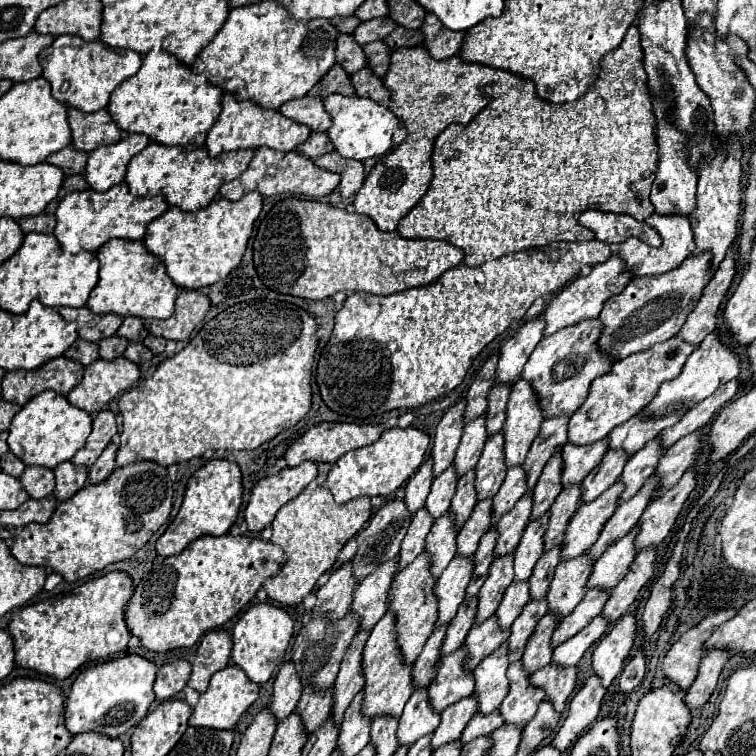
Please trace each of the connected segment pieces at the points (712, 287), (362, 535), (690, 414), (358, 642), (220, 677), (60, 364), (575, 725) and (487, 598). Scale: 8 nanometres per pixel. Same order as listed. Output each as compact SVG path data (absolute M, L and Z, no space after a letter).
M729 248L725 260L719 264L719 268L717 268L713 280L709 282L709 286L705 286L697 308L689 314L687 322L679 330L677 338L691 342L691 344L701 344L701 340L709 332L715 330L719 308L725 300L727 290L733 284L735 274L737 274L737 258L735 258L735 250Z
M391 500L385 506L381 506L377 510L377 514L371 518L371 522L367 524L367 528L363 528L357 534L357 542L359 542L359 550L355 554L355 562L353 562L353 574L357 580L363 580L367 574L371 574L379 564L383 564L385 560L391 560L399 554L401 542L407 534L409 522L411 522L413 514L407 512L405 500Z
M735 378L735 380L727 382L727 384L723 384L715 394L711 394L703 402L695 404L693 408L689 408L675 426L671 426L671 428L661 432L661 440L665 442L665 448L673 446L679 438L691 434L693 430L705 426L727 402L731 402L735 398L737 390L739 390L739 380Z
M361 634L361 638L353 638L341 662L341 670L335 680L335 698L333 698L333 714L337 720L343 718L343 710L347 708L347 704L365 686L361 660L363 660L363 648L365 648L367 638L369 634Z
M229 664L227 668L223 668L221 672L217 672L211 678L207 692L203 692L199 696L199 702L189 718L189 724L197 726L197 728L201 726L201 728L213 728L213 730L231 730L239 722L243 712L257 700L259 690L261 690L259 684L249 682L249 678L245 676L245 672L239 666Z
M55 358L37 370L7 372L3 378L3 400L19 406L27 404L33 396L53 390L67 396L83 378L83 366L69 358Z
M591 676L569 702L569 716L565 718L551 744L565 752L575 742L577 734L583 734L593 724L593 720L597 720L603 696L605 688L601 688L601 678Z
M505 554L505 558L495 558L495 562L491 564L491 574L479 592L477 624L495 614L511 582L513 582L513 554Z

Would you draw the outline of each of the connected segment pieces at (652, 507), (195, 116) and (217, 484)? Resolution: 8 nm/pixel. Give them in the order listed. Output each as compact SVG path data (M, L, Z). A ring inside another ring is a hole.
M689 468L673 488L669 488L667 492L661 494L661 498L655 498L649 504L649 508L643 512L639 520L641 530L635 538L637 550L653 544L661 544L665 540L665 536L675 526L675 520L683 510L683 504L687 502L689 494L695 490L697 484L695 476L697 476L695 468Z
M149 52L135 76L125 80L109 100L109 114L117 128L129 134L145 134L151 142L195 150L205 144L205 136L221 112L223 92L205 78L195 76L169 52Z
M211 460L199 468L187 482L183 504L169 524L169 528L157 540L157 554L167 558L183 552L189 542L201 536L223 536L235 524L241 508L241 470L231 460Z

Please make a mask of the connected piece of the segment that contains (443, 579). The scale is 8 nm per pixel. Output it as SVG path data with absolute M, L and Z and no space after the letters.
M455 556L449 566L443 570L443 574L437 580L435 596L439 598L439 620L437 626L449 622L453 614L457 612L459 604L465 600L467 584L473 576L473 558L461 558Z

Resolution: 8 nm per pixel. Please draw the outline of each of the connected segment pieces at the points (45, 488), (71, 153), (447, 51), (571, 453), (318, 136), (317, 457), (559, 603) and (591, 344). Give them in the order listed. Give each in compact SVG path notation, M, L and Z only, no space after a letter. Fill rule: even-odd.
M27 466L25 472L21 474L21 484L31 498L39 500L39 498L45 498L53 492L55 476L53 476L53 470L49 470L49 468Z
M67 146L67 148L51 154L45 162L53 164L53 166L57 164L57 168L61 168L65 176L83 174L85 164L87 164L87 152L79 152L79 150L73 150L73 146Z
M425 14L419 30L425 36L423 46L429 50L429 56L437 58L437 60L445 60L445 58L455 56L461 48L463 36L465 36L461 32L445 30L445 26L441 26L439 18L435 18L433 14Z
M605 438L603 442L595 442L593 446L563 446L563 486L581 482L605 456Z
M311 132L309 138L297 146L297 152L307 158L317 158L327 152L333 152L333 144L329 142L325 132Z
M321 422L321 424L315 424L311 426L303 436L299 436L285 452L285 460L287 460L287 466L297 466L305 460L311 460L315 464L319 462L329 462L329 464L335 464L345 452L349 450L357 450L361 446L367 446L367 444L373 444L383 432L383 426L381 424L345 424L345 422Z
M589 552L573 560L561 560L547 594L549 610L555 610L559 618L567 616L583 600L587 592L585 580L589 580L591 570L593 562L589 562Z
M599 318L577 322L577 326L569 326L565 330L559 330L557 334L543 336L543 340L529 356L521 378L531 382L531 386L539 394L541 408L547 418L561 414L571 416L585 402L591 382L599 376L605 376L609 372L609 366L617 362L617 358L609 358L609 354L599 350L597 342L601 332L603 324Z

